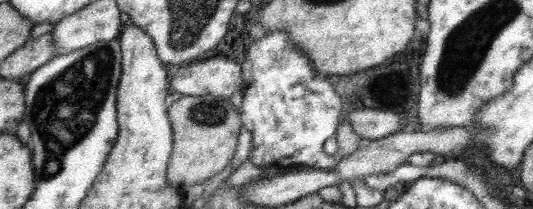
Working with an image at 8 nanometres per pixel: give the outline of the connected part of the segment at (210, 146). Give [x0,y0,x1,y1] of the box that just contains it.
[168,94,243,190]

